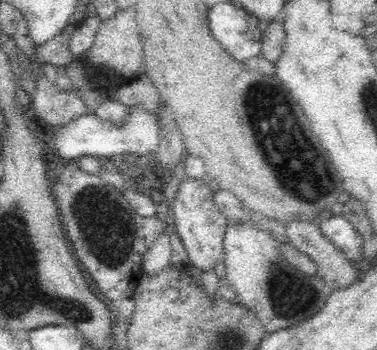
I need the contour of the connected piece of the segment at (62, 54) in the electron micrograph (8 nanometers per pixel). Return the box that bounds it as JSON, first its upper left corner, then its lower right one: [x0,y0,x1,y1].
[34,25,77,67]

